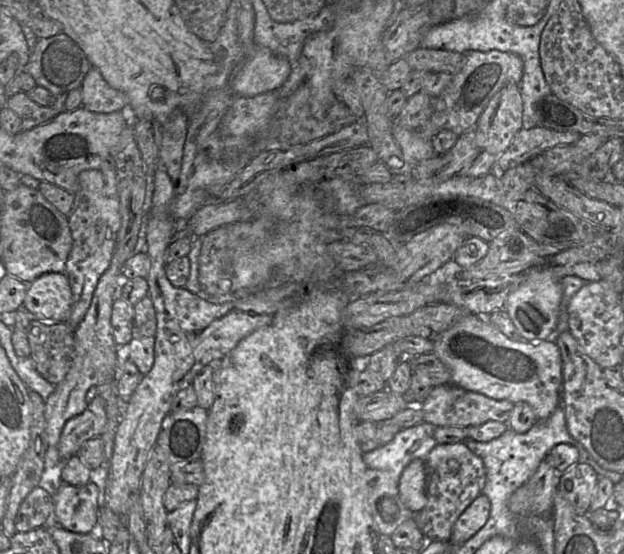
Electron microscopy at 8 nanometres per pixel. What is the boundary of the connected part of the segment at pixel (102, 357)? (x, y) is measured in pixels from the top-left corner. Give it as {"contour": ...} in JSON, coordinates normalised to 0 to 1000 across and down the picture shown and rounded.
{"contour":[[[179,462],[175,482],[162,496],[155,511],[144,552],[133,578],[120,594],[122,637],[119,653],[104,682],[95,693],[87,695],[88,704],[79,713],[79,717],[72,724],[72,778],[77,796],[77,809],[72,819],[71,850],[61,877],[71,881],[82,895],[88,892],[88,886],[99,874],[99,866],[96,865],[96,854],[103,838],[96,836],[91,801],[95,798],[103,767],[109,758],[123,749],[128,749],[138,738],[138,735],[141,733],[141,727],[138,724],[138,711],[146,699],[163,695],[178,688],[183,682],[188,684],[189,693],[189,623],[186,621],[179,603],[178,574],[181,543],[186,540],[188,531],[192,523],[197,484],[199,478],[191,475],[186,464]]]}

